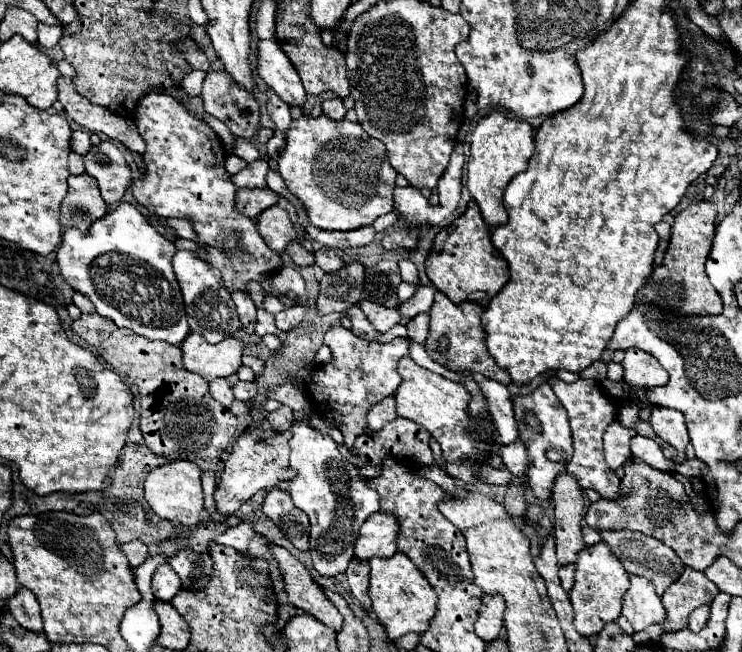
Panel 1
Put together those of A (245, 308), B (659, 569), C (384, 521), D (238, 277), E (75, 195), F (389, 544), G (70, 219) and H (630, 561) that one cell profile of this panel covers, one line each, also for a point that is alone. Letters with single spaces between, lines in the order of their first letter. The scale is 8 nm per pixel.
A
B H
C F
D
E G

